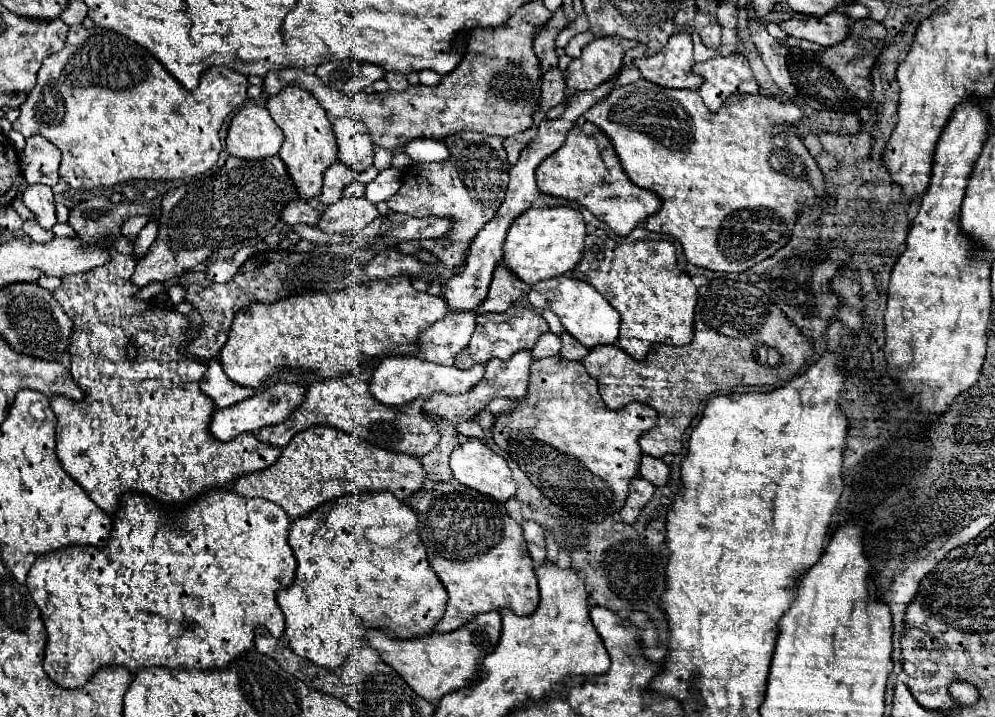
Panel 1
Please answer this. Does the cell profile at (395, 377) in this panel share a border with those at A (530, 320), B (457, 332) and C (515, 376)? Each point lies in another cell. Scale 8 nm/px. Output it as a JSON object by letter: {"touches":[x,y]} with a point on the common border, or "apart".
{"A":{"touches":[468,367]},"B":{"touches":[432,362]},"C":{"touches":[463,391]}}

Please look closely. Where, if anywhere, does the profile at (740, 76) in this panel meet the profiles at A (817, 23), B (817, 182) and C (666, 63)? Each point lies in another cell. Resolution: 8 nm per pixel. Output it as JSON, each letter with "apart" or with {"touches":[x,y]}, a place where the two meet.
{"A":"apart","B":{"touches":[724,100]},"C":{"touches":[697,74]}}

